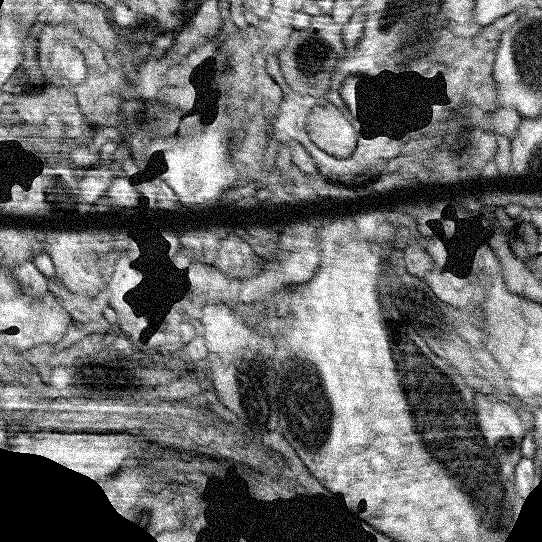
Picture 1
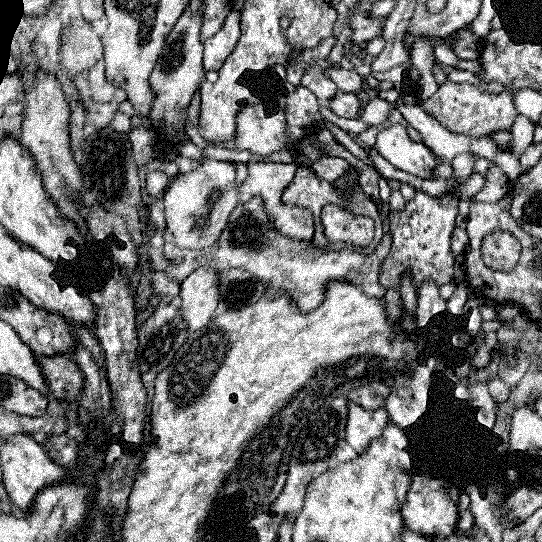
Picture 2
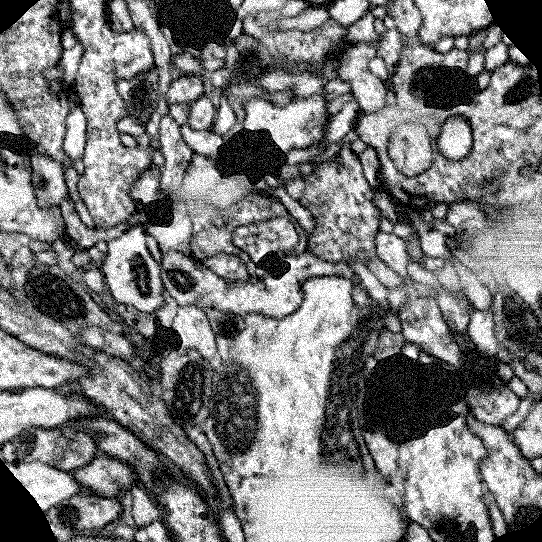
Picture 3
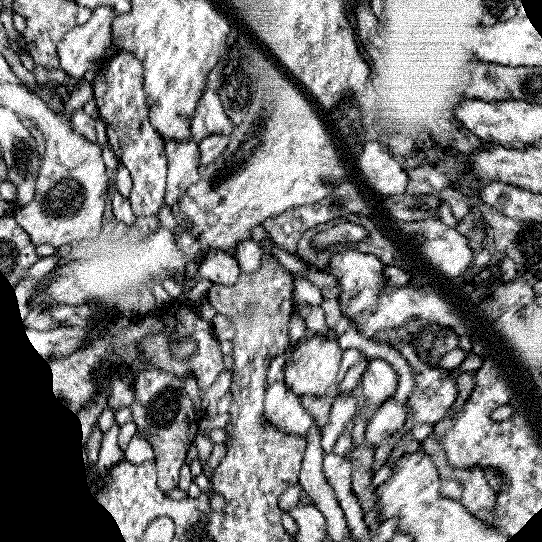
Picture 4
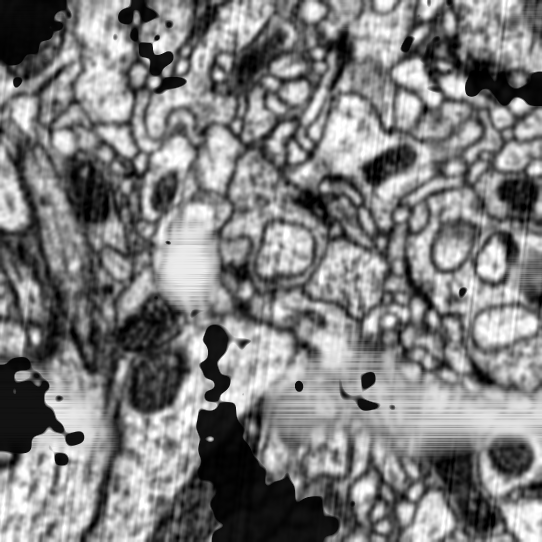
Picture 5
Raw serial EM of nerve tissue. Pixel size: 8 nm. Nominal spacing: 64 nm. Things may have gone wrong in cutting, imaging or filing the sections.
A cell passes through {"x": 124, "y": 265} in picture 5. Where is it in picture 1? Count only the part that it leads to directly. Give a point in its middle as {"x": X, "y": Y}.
{"x": 179, "y": 388}

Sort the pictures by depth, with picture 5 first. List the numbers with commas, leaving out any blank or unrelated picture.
5, 1, 3, 2, 4

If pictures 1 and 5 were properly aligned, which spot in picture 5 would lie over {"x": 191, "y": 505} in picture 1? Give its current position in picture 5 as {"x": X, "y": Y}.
{"x": 6, "y": 318}

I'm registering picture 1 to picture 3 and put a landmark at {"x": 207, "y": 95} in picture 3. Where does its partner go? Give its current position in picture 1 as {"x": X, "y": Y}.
{"x": 121, "y": 174}

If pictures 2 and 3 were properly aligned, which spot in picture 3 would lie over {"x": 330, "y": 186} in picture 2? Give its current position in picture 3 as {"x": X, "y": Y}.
{"x": 228, "y": 217}

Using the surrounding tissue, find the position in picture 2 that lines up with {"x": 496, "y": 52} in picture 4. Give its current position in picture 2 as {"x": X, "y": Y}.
{"x": 25, "y": 355}

